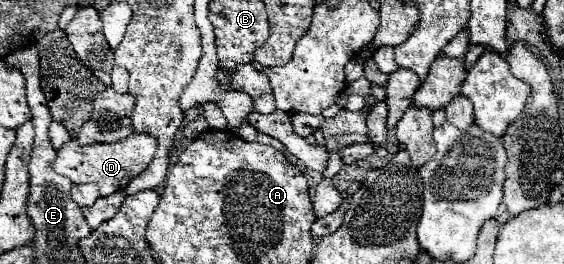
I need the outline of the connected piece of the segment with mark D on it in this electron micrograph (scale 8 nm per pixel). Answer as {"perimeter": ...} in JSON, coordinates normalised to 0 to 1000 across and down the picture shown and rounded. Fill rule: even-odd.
{"perimeter":[[[234,500],[227,523],[199,545],[142,553],[135,530],[124,530],[103,568],[99,606],[92,614],[92,636],[103,659],[121,667],[131,697],[170,697],[177,712],[177,735],[191,742],[206,720],[223,712],[223,697],[238,667],[255,652],[270,614],[273,576],[277,576],[277,523],[259,515],[259,500]]]}

